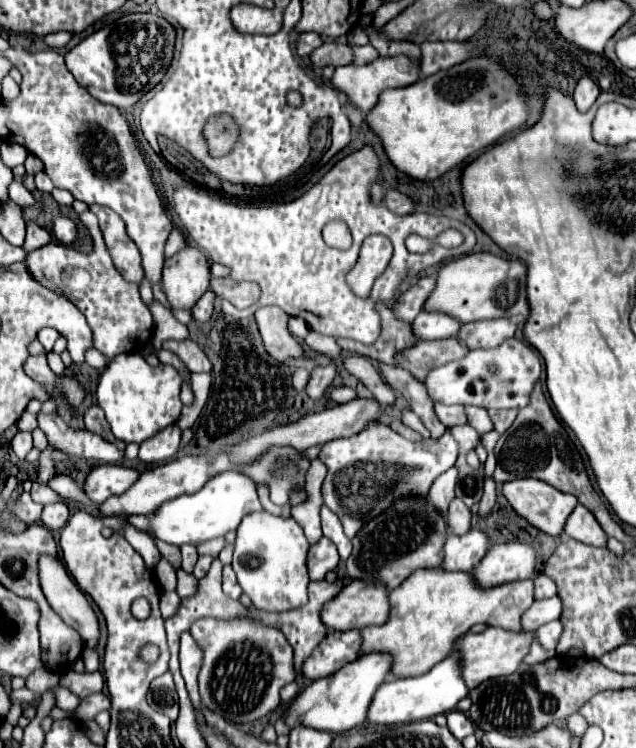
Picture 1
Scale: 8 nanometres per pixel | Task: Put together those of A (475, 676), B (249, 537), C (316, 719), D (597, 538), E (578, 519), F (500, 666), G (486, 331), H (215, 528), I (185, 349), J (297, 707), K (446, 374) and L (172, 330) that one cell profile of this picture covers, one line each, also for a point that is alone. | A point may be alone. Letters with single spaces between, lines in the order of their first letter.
A F
B
C J
D E
G
H
I
K
L

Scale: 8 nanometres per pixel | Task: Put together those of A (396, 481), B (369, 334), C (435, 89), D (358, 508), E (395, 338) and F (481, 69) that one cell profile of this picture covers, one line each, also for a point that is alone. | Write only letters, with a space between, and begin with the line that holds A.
A D
B
C F
E

